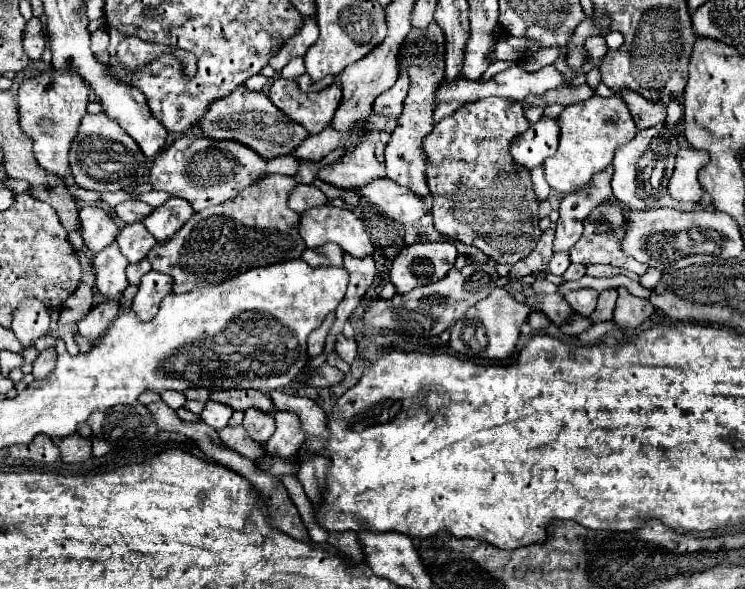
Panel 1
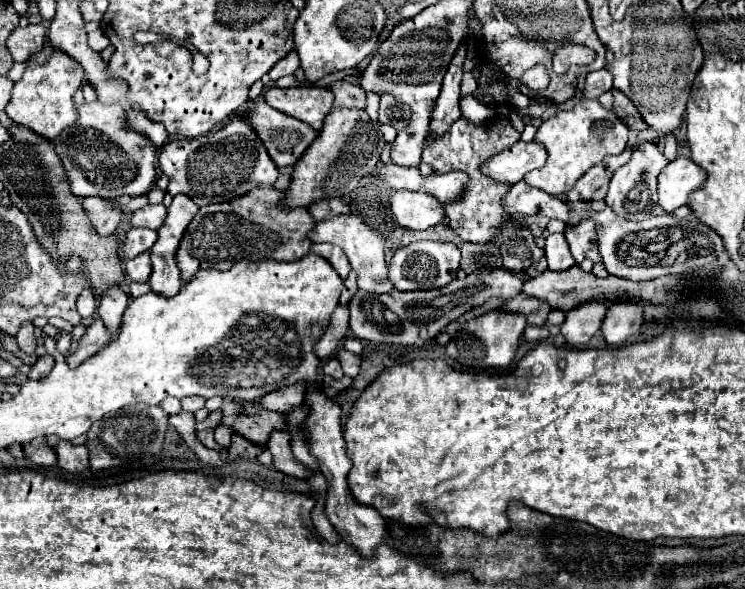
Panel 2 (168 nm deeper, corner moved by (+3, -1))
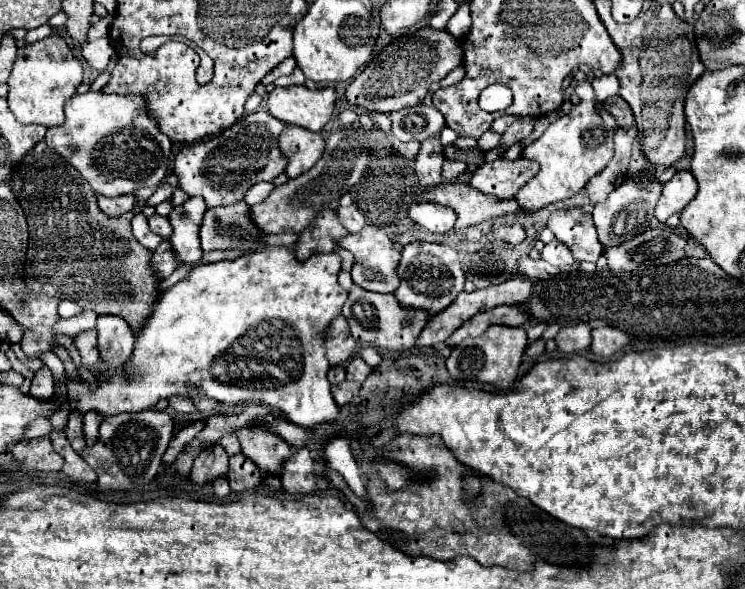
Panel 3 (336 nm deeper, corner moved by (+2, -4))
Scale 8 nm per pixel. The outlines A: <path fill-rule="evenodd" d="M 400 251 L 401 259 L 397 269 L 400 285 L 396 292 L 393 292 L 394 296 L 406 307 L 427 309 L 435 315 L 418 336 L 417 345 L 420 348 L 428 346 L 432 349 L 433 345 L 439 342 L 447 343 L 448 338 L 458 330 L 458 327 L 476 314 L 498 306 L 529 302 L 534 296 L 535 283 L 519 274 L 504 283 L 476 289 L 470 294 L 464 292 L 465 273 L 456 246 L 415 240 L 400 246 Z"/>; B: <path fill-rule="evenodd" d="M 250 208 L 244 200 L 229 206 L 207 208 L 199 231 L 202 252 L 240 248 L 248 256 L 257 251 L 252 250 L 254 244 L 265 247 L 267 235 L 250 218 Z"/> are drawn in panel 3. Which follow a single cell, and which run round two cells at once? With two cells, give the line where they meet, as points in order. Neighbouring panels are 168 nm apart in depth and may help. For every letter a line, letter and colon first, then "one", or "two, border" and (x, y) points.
A: two, border (463, 291), (448, 305), (435, 315)
B: one

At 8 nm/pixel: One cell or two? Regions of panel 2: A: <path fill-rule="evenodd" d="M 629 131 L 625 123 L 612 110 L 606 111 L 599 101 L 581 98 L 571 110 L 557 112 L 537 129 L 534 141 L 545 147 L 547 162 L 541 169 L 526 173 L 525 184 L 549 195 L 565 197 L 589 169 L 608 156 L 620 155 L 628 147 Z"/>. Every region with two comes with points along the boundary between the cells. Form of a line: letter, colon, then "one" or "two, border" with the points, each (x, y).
A: one

